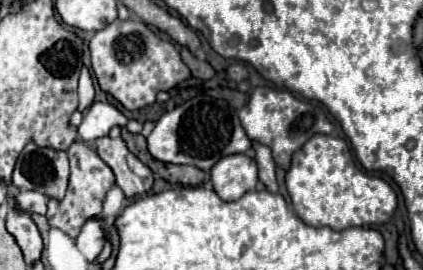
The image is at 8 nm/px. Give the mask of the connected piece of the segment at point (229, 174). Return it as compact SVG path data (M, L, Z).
M234 153L230 157L222 157L222 161L212 167L210 175L218 197L222 197L224 201L236 201L246 191L252 191L256 187L258 165L256 159L244 153Z

